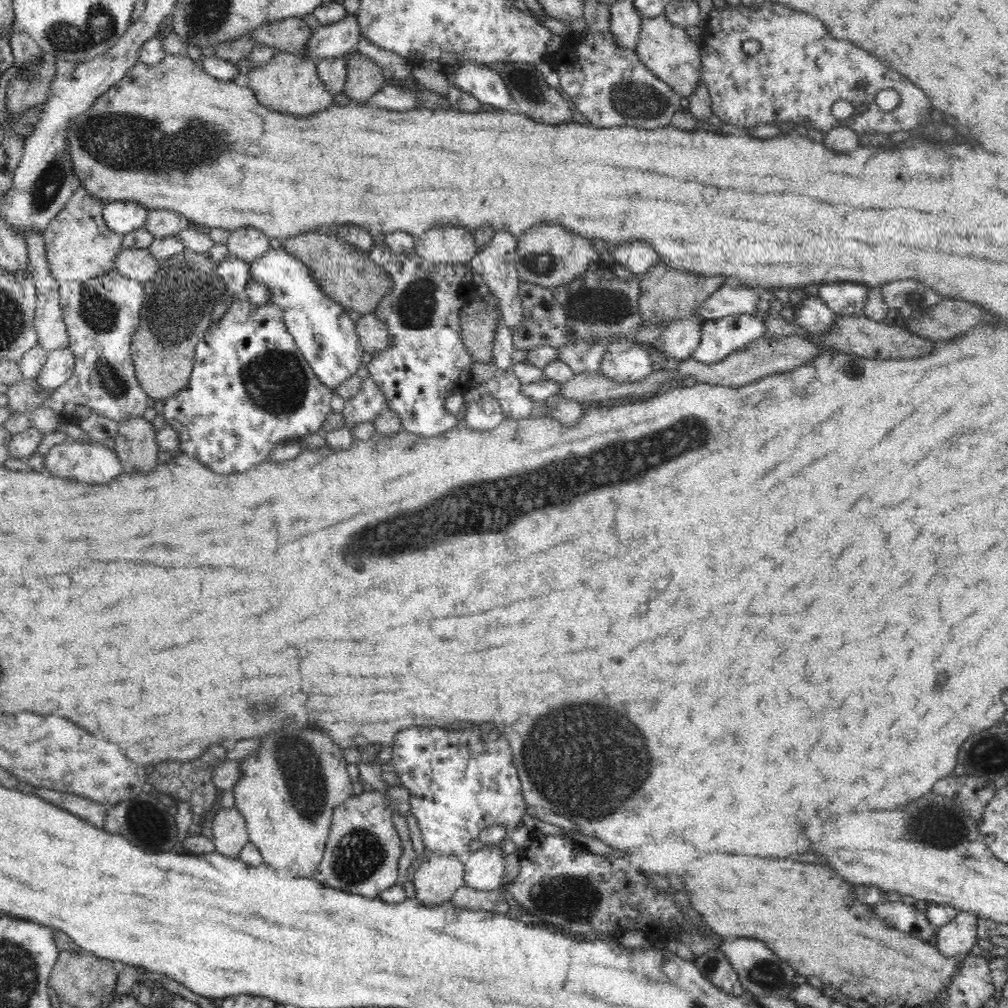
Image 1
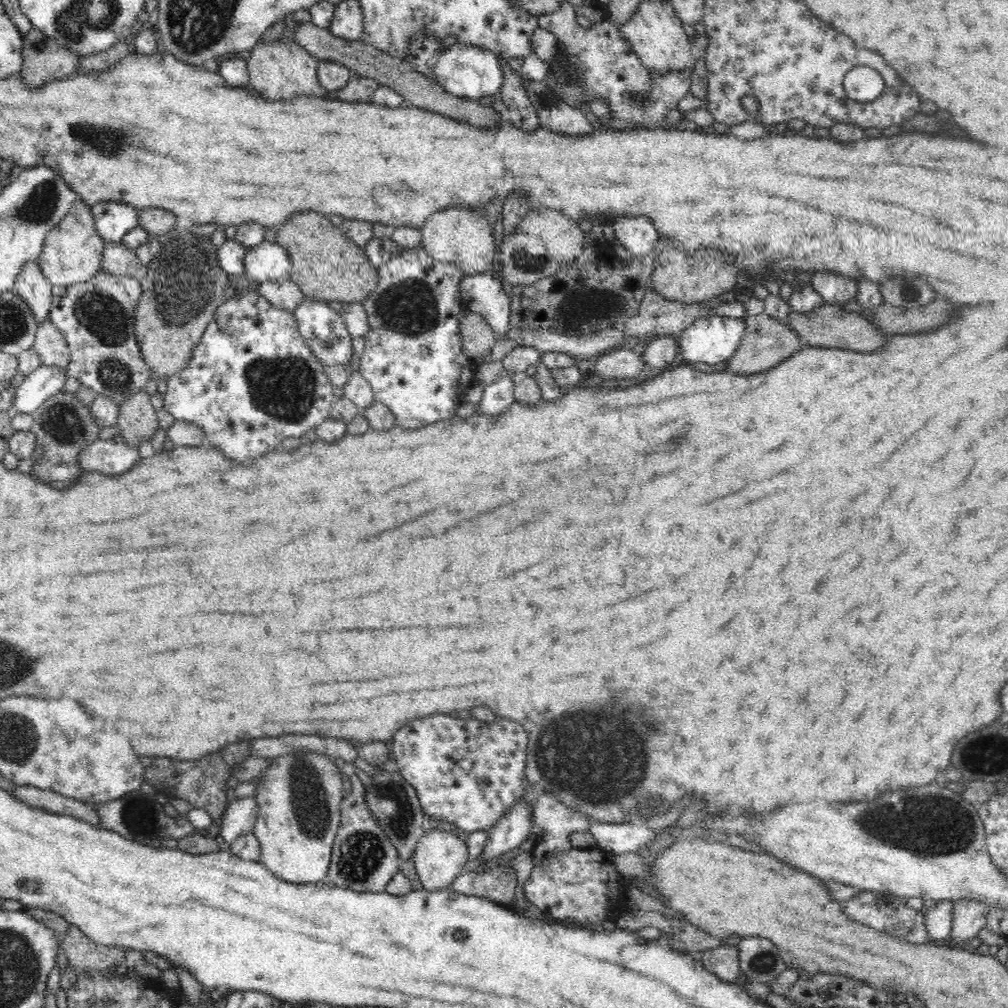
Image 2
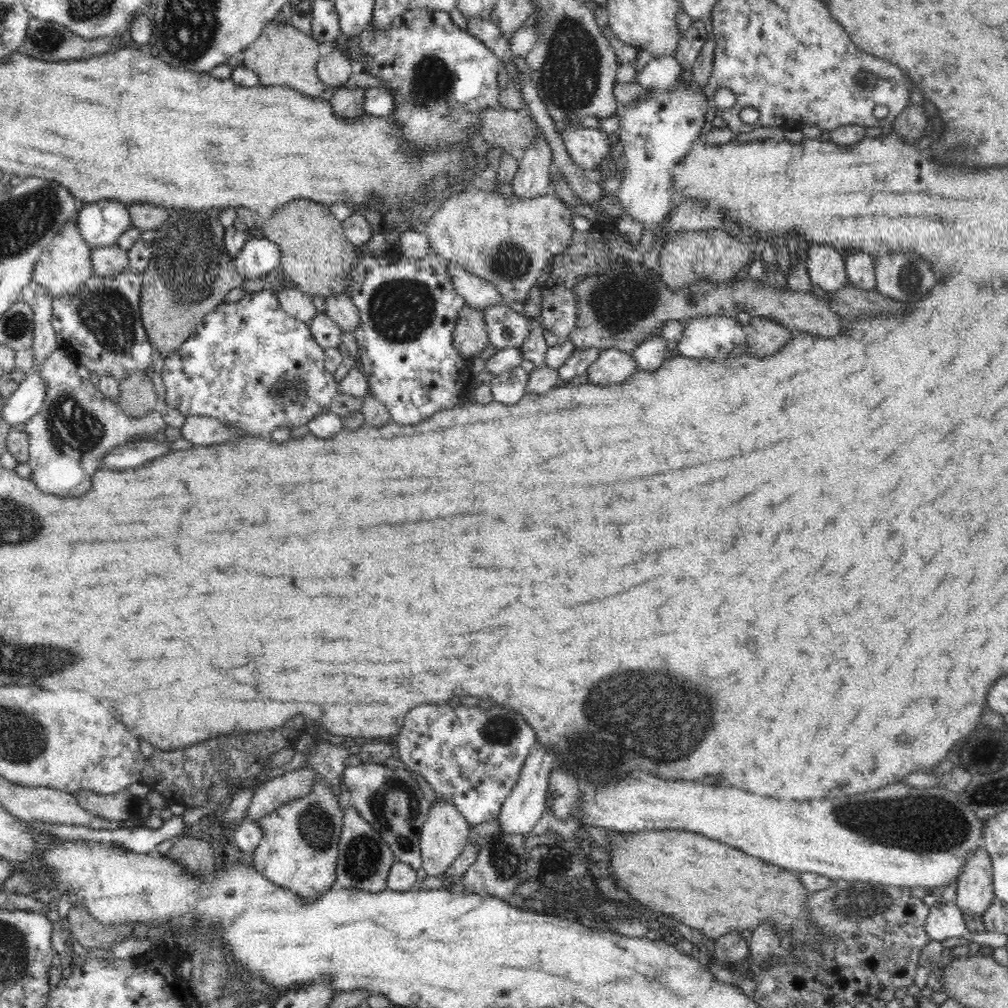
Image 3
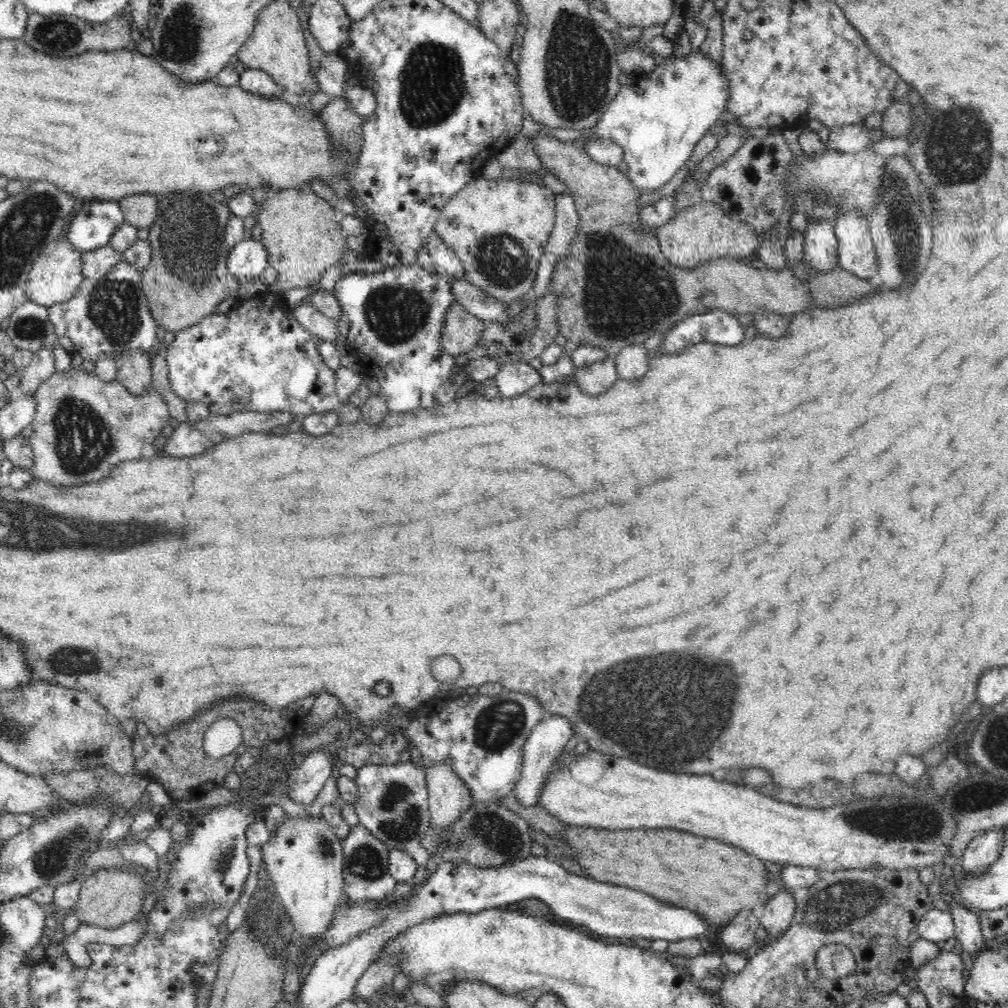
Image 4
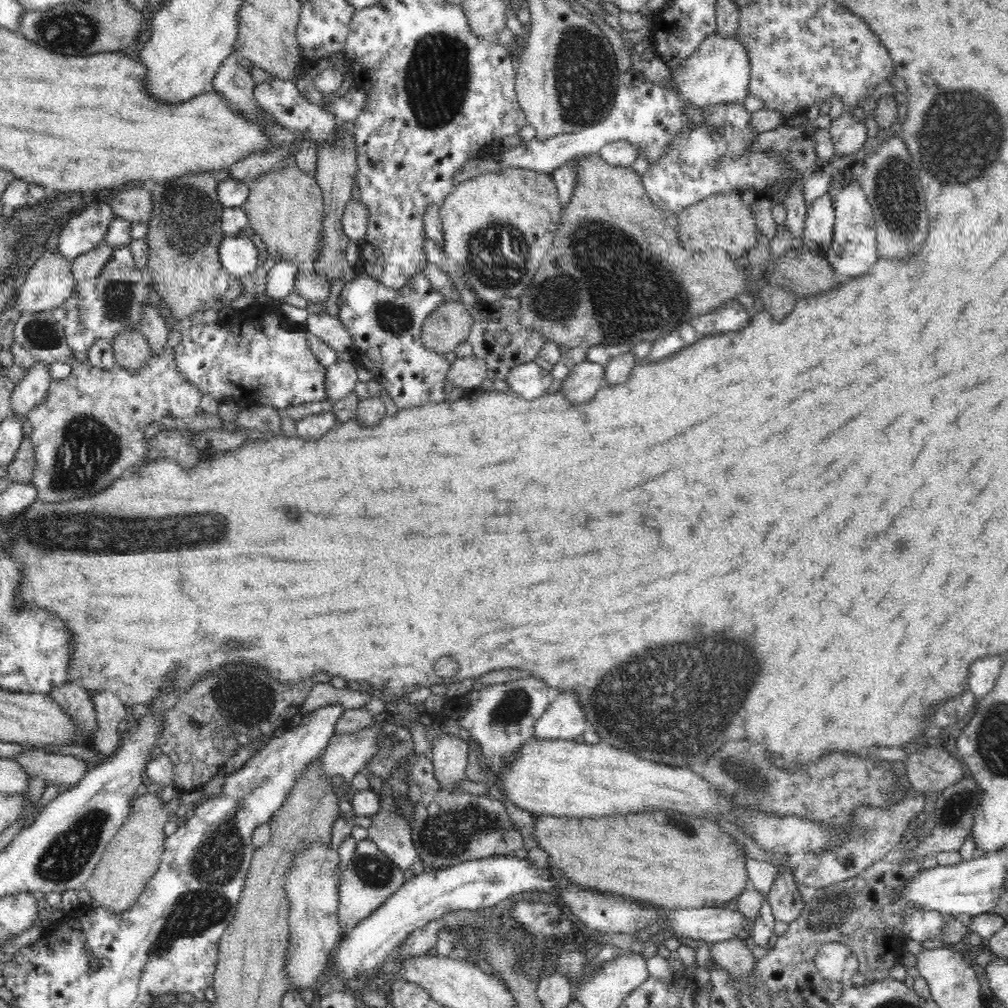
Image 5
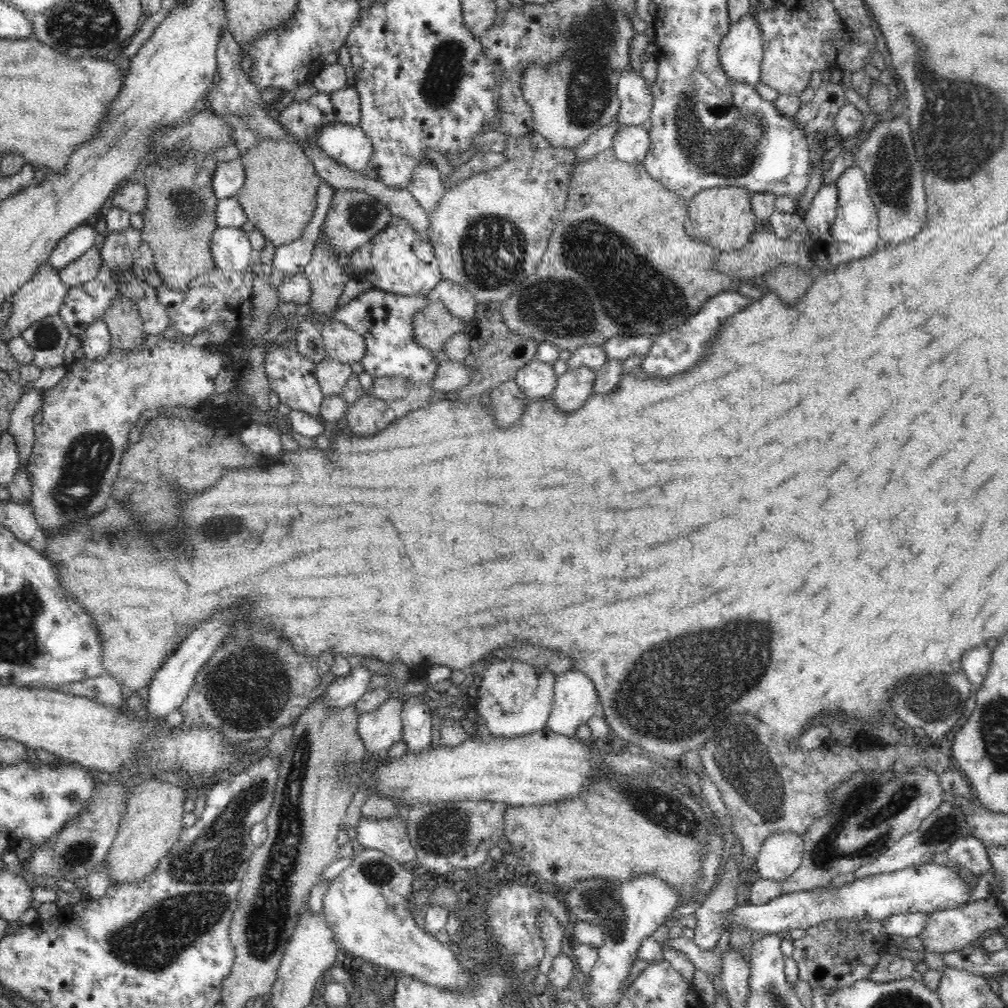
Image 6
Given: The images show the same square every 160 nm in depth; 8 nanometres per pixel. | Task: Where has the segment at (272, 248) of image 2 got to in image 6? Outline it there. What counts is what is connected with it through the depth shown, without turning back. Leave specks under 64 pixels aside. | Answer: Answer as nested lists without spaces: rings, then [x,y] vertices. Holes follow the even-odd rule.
[[[218,227],[210,240],[210,250],[216,267],[224,271],[249,270],[252,247],[248,238],[248,234],[242,229]]]

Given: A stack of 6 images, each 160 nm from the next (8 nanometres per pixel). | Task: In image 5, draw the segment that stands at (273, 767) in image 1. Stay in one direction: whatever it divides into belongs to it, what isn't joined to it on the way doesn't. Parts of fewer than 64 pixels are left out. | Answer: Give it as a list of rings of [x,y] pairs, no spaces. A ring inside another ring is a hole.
[[[318,842],[295,856],[287,874],[285,891],[290,903],[290,941],[286,948],[286,973],[290,988],[312,988],[316,978],[328,967],[330,956],[340,942],[338,923],[338,884],[340,884],[339,850]]]

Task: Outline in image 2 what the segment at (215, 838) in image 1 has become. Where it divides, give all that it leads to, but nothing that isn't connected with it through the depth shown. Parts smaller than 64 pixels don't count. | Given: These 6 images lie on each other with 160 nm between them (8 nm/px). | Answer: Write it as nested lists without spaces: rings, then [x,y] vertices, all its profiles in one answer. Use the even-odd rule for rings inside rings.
[[[254,797],[232,800],[223,814],[219,835],[226,844],[236,843],[240,836],[246,836],[253,832],[257,814],[258,803]]]

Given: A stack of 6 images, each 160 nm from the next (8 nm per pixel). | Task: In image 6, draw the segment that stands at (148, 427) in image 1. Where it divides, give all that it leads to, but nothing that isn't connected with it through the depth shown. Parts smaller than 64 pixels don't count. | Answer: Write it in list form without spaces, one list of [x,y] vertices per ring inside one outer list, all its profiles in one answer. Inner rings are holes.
[[[118,294],[104,320],[110,329],[111,348],[133,352],[145,344],[147,335],[143,331],[142,317],[136,303],[127,296]]]

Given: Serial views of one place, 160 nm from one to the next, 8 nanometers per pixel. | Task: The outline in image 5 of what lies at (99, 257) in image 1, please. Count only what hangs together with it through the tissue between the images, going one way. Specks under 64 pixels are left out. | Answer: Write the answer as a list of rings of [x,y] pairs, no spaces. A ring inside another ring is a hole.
[[[43,248],[24,273],[24,278],[16,290],[15,307],[21,313],[39,313],[62,306],[62,303],[70,298],[75,283],[72,277],[72,261],[60,255],[56,248]]]

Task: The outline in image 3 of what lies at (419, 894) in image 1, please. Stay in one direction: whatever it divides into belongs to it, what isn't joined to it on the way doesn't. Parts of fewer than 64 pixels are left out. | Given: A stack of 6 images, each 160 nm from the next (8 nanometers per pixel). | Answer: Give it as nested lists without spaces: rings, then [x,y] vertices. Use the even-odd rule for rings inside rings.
[[[441,798],[438,800],[437,803],[431,805],[428,818],[426,818],[421,830],[421,867],[424,868],[428,876],[442,877],[446,870],[452,866],[452,862],[462,854],[464,847],[467,846],[470,826],[468,821],[458,812],[453,802]]]

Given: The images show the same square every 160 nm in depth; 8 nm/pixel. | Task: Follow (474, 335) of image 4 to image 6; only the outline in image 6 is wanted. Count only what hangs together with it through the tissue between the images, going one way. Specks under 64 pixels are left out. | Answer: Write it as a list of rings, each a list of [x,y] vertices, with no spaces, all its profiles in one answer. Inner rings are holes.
[[[442,301],[428,303],[414,316],[414,339],[431,353],[442,352],[444,344],[458,332],[466,330],[464,323],[452,315]]]

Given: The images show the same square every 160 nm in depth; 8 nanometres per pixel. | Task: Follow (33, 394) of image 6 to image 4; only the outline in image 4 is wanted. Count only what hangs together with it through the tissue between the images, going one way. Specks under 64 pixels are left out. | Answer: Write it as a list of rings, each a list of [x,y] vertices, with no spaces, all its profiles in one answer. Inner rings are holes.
[[[48,347],[33,352],[31,364],[18,372],[21,375],[21,382],[17,393],[36,394],[40,384],[54,374],[55,365],[54,353]]]

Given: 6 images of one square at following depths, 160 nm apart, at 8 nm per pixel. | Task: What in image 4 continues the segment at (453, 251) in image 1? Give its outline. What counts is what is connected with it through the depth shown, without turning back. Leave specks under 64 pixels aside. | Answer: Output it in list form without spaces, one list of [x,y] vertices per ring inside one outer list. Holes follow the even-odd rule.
[[[481,174],[443,206],[433,232],[458,255],[468,281],[510,304],[534,286],[541,256],[555,226],[556,196],[538,183]]]

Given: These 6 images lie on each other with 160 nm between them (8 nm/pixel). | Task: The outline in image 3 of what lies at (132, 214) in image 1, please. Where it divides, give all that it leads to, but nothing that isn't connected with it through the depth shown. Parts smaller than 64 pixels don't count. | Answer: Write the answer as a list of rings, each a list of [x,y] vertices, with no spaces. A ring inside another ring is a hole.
[[[106,199],[80,205],[75,219],[82,239],[92,248],[116,245],[132,226],[128,206]]]

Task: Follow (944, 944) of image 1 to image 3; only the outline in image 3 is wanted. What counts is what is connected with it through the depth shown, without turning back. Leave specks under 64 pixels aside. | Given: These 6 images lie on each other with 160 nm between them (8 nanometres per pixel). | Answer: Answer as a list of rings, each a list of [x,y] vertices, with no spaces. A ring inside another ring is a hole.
[[[984,846],[976,853],[970,854],[958,878],[958,908],[964,917],[971,914],[973,918],[980,918],[995,901],[992,863]]]

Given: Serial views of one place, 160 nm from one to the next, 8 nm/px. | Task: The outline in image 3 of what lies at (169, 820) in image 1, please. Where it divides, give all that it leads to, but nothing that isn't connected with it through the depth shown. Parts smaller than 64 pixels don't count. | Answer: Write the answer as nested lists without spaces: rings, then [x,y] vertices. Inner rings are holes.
[[[134,782],[118,794],[98,794],[93,790],[76,790],[72,794],[78,799],[80,806],[94,816],[116,822],[119,826],[129,820],[133,824],[131,828],[144,828],[140,822],[144,822],[150,816],[150,812],[155,811],[148,803],[150,791],[149,786]]]

